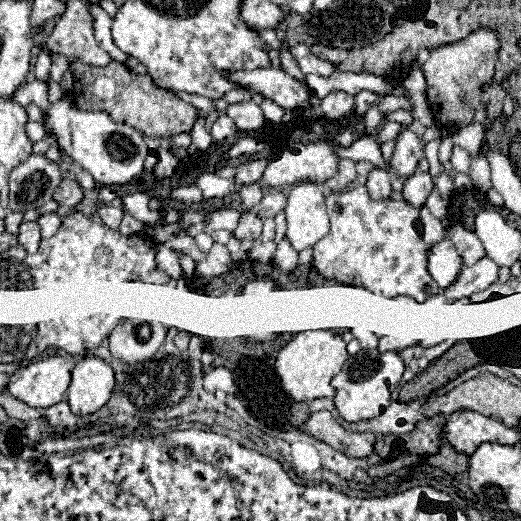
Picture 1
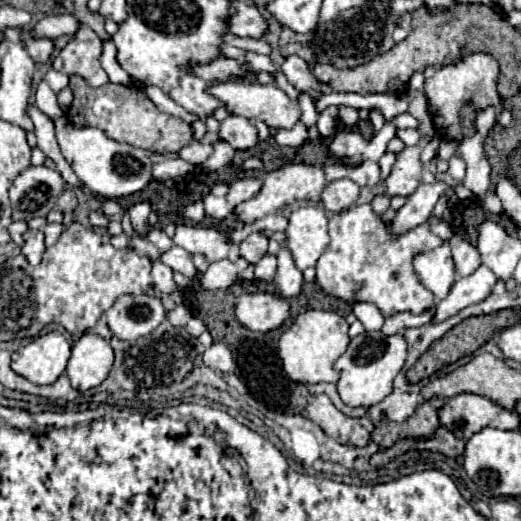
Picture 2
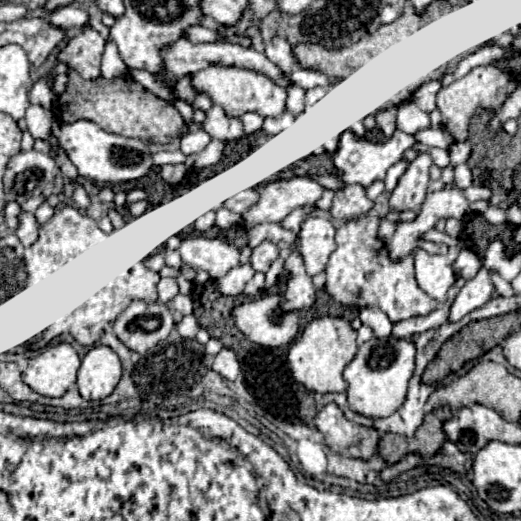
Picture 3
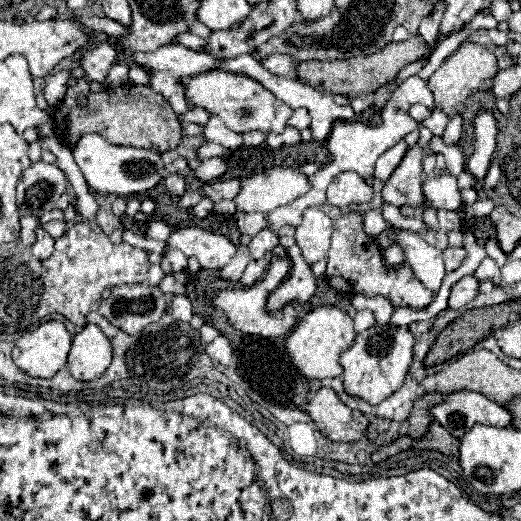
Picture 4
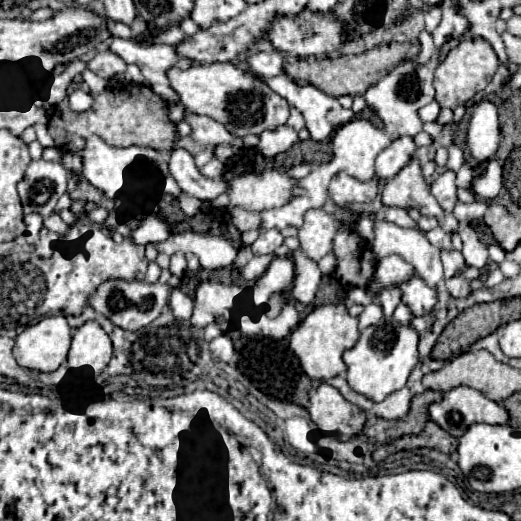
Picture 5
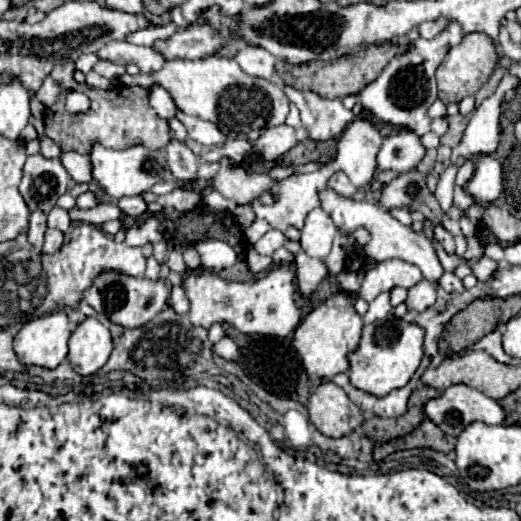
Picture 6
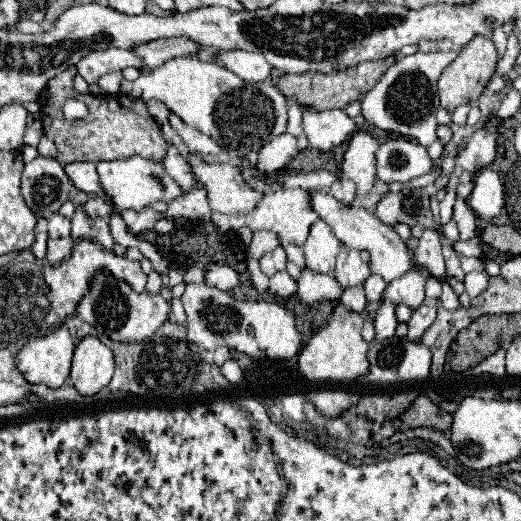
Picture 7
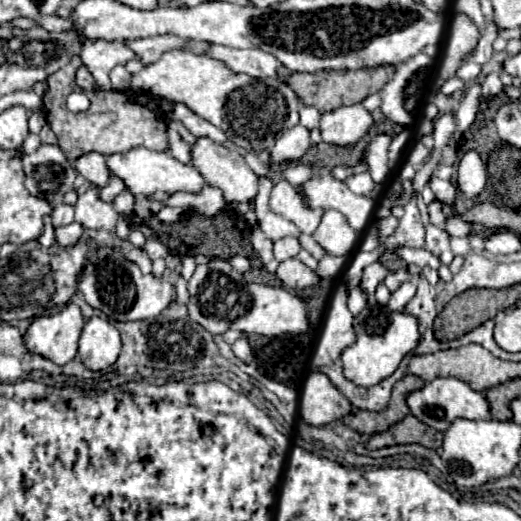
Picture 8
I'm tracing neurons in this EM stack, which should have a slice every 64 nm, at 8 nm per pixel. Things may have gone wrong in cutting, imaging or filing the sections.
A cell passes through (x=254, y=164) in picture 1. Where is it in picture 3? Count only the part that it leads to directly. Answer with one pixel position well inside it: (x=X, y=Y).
(x=239, y=202)

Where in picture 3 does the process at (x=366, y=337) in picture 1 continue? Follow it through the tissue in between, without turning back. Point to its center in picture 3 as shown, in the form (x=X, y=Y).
(x=376, y=318)

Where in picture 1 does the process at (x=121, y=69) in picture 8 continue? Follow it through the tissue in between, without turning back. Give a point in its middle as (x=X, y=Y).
(x=74, y=37)

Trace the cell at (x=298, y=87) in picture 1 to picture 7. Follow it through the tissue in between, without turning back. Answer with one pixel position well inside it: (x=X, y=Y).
(x=243, y=117)

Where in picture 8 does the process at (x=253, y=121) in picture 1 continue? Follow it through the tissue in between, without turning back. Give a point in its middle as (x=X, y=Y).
(x=198, y=127)

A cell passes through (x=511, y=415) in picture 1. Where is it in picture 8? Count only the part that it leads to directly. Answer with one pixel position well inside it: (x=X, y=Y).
(x=480, y=370)

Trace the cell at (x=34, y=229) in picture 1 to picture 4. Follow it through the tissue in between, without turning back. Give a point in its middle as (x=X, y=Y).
(x=43, y=250)

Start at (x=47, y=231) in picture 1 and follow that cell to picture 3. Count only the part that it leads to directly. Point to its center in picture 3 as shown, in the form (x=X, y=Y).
(x=44, y=213)

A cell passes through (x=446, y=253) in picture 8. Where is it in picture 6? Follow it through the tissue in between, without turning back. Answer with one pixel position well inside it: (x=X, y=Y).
(x=442, y=235)

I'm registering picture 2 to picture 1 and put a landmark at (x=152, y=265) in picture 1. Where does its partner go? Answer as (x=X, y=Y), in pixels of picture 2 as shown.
(x=152, y=279)

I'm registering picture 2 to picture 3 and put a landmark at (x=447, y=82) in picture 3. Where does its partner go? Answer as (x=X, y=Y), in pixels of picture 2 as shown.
(x=438, y=67)

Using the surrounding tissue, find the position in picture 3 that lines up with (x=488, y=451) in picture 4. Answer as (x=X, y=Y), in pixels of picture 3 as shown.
(x=498, y=468)

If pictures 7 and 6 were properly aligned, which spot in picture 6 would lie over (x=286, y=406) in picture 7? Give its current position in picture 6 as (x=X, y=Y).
(x=288, y=427)

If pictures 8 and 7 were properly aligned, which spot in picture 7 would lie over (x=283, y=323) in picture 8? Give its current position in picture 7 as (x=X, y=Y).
(x=273, y=344)

